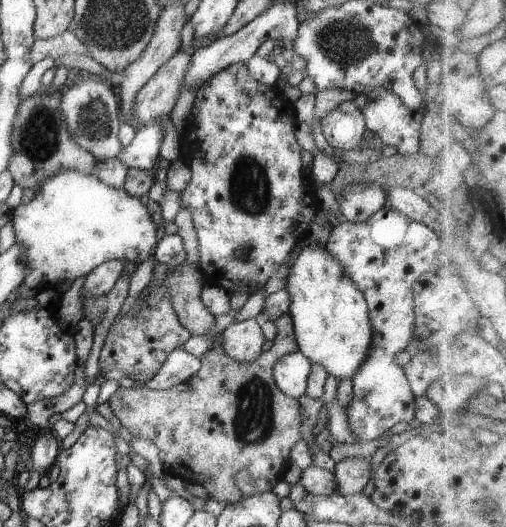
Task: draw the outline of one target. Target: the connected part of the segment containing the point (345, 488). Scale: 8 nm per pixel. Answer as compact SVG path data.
M351 456L335 464L332 472L336 477L336 491L339 494L356 494L371 479L371 456Z

